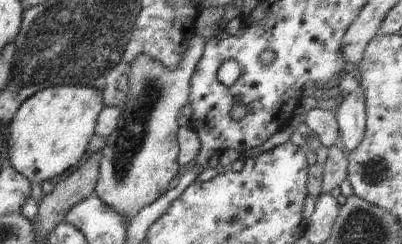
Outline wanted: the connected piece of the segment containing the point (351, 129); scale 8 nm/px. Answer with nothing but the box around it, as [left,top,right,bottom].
[334,85,365,153]

